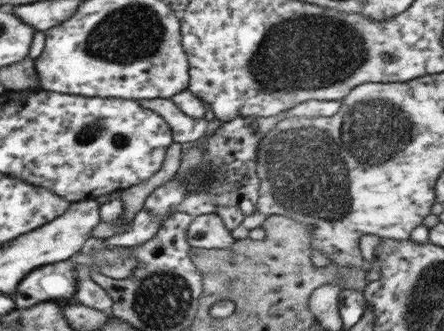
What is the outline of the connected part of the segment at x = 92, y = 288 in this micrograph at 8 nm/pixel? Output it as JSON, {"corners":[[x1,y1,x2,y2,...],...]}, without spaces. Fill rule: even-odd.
{"corners":[[80,264,76,266,78,276,77,293,74,299,78,304,98,310,99,312,110,312,113,301,108,293,97,282,94,282,90,272,89,264]]}

